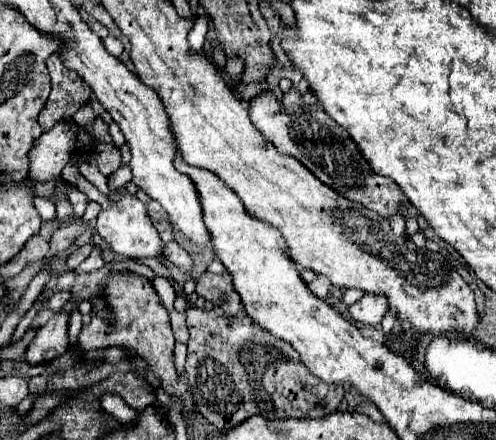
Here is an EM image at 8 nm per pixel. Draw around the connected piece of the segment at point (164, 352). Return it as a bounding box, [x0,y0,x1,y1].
[78,274,196,418]

